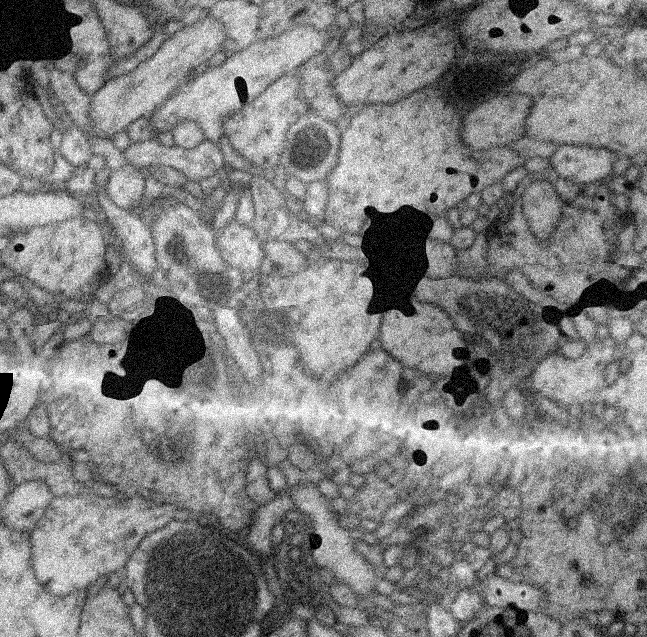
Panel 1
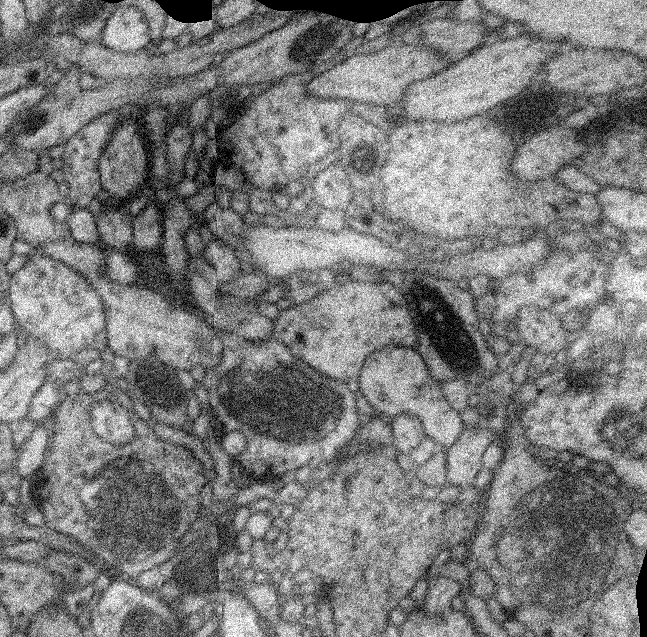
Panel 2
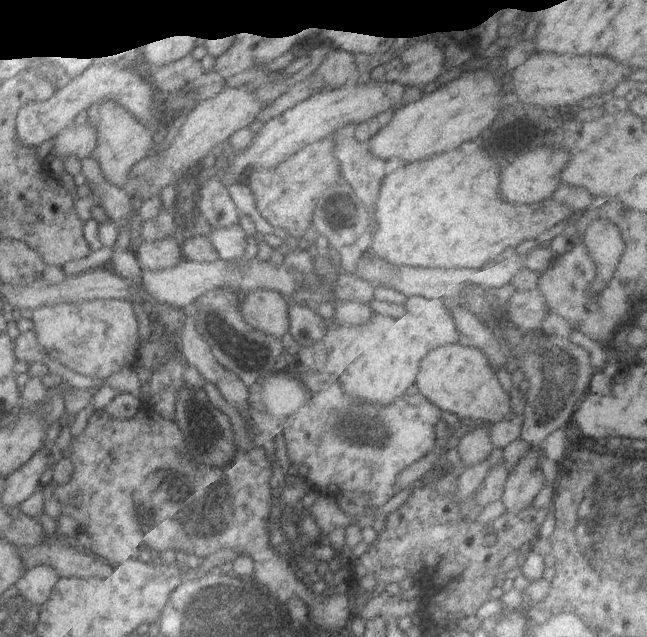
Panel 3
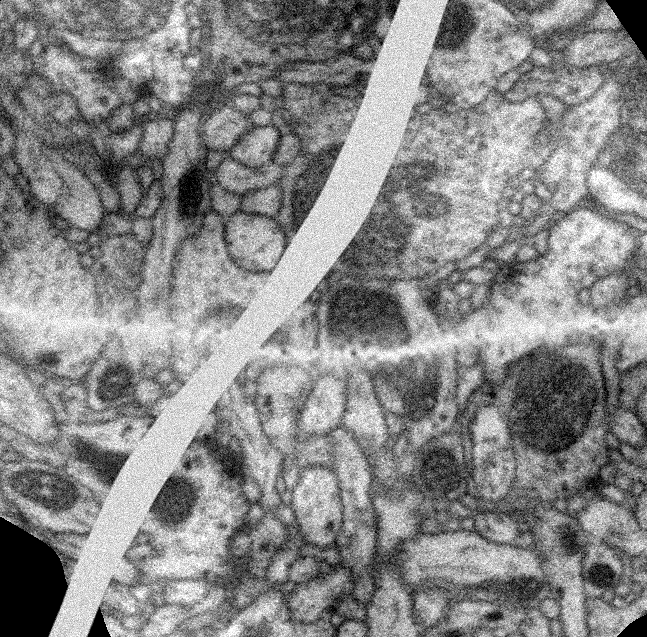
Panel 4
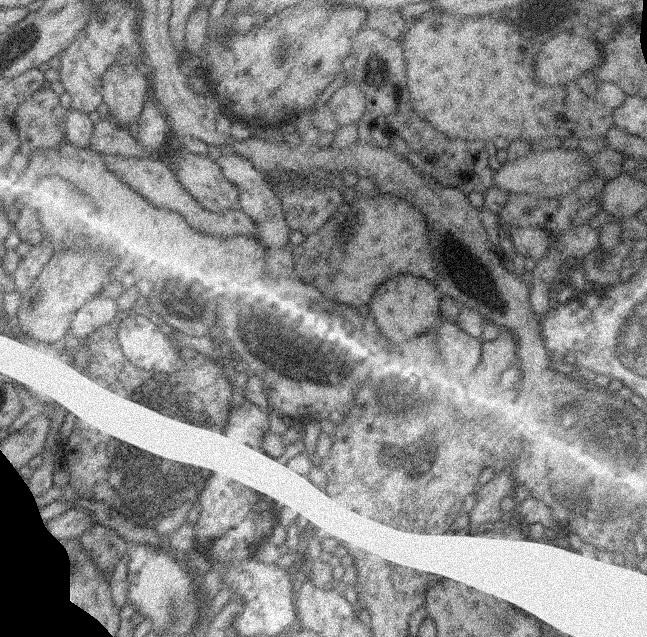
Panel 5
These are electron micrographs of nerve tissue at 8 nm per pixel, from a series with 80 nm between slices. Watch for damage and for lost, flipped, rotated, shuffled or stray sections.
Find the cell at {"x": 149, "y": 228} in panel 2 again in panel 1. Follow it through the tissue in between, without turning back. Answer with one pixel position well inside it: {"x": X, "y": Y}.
{"x": 125, "y": 185}

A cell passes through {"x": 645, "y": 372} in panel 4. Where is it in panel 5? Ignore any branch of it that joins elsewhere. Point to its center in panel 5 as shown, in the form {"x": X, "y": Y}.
{"x": 109, "y": 547}

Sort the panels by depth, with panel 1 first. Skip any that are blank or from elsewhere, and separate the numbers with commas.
1, 3, 2, 5, 4

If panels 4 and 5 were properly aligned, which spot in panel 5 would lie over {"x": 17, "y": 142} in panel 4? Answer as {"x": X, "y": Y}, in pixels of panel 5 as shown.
{"x": 611, "y": 164}

